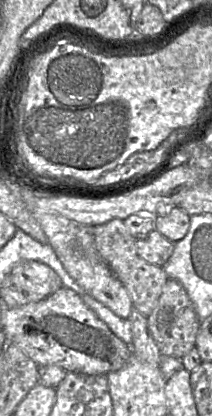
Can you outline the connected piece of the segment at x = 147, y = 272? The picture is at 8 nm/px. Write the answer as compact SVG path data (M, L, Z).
M113 219L107 223L88 228L91 228L98 254L129 293L133 307L148 317L155 309L163 286L168 280L163 267L150 264L138 255L137 239L129 233L123 220Z

